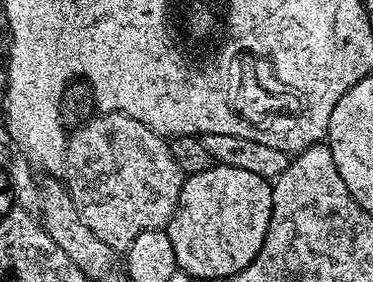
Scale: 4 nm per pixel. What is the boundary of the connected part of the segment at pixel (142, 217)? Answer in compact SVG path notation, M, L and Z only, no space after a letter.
M122 111L95 114L67 138L64 160L64 186L76 213L80 213L84 225L88 225L88 229L92 229L92 233L96 233L96 237L115 253L127 251L142 231L156 231L169 224L178 204L184 176L172 157L169 142L157 131L148 129L148 125L136 121L136 117L128 117Z

